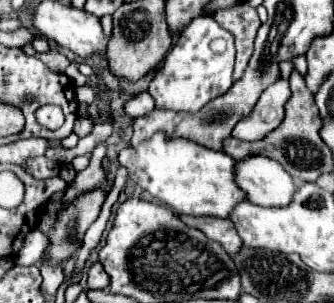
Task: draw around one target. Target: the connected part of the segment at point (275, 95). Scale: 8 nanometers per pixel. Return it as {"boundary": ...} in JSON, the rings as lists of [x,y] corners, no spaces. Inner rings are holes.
{"boundary":[[[286,79],[274,81],[260,99],[256,101],[252,113],[242,117],[238,125],[232,131],[232,137],[242,139],[242,141],[258,141],[266,137],[272,129],[276,129],[284,117],[284,103],[290,97],[290,87]]]}

